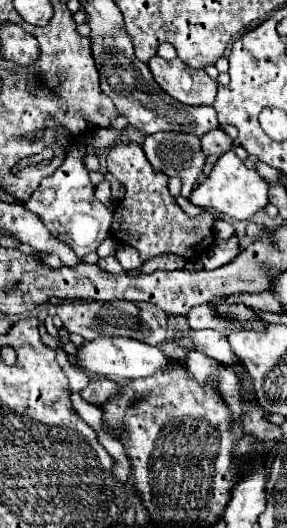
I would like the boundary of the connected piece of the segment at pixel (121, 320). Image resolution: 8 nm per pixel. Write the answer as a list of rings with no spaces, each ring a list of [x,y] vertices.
[[[85,301],[85,303],[61,303],[57,315],[69,333],[77,333],[87,341],[99,337],[131,337],[147,345],[161,345],[167,339],[167,315],[155,305],[141,301]]]

